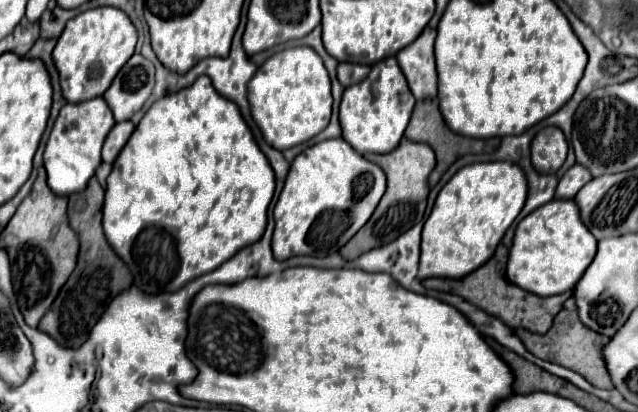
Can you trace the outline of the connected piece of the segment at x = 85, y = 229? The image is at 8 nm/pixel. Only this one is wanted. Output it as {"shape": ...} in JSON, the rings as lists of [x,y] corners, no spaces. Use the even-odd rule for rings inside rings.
{"shape":[[[95,176],[89,180],[89,186],[83,192],[69,196],[67,214],[69,214],[71,228],[79,236],[79,244],[81,244],[79,260],[77,260],[77,268],[61,288],[53,306],[39,322],[39,328],[63,348],[73,348],[73,350],[79,348],[89,338],[91,328],[99,322],[101,314],[105,312],[105,306],[117,294],[127,290],[133,282],[127,266],[119,260],[119,256],[111,250],[111,246],[103,236],[101,208],[103,208],[103,188]]]}

